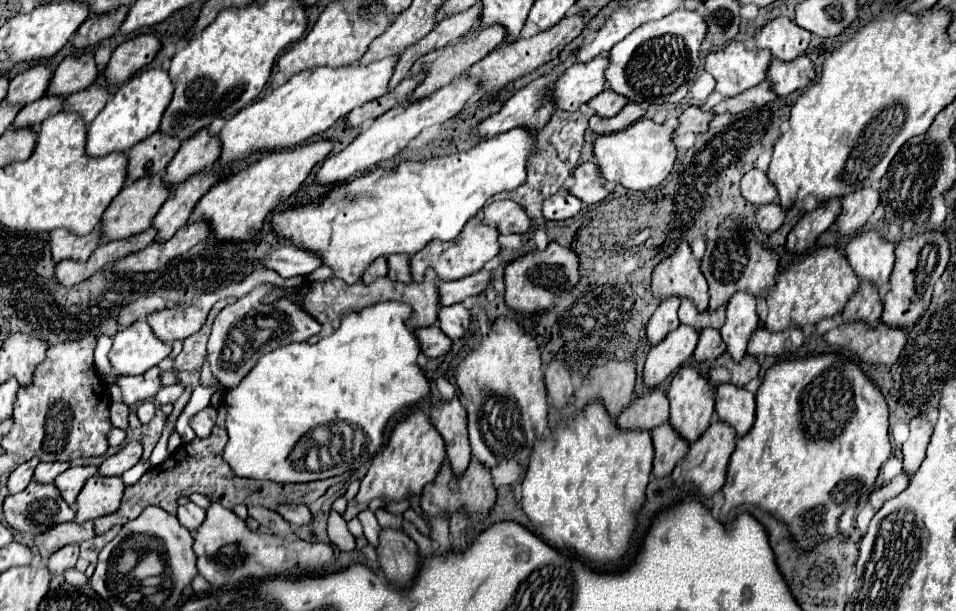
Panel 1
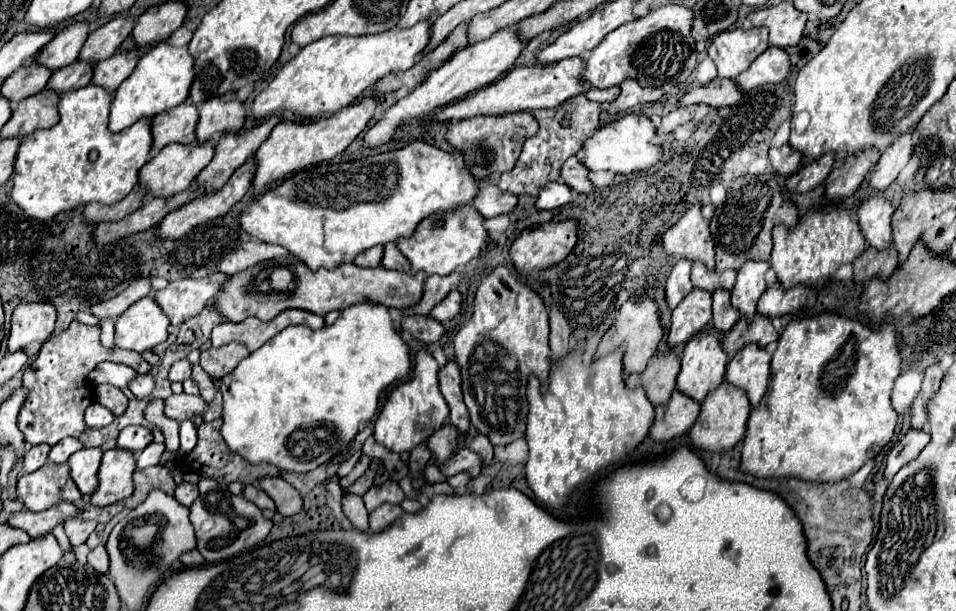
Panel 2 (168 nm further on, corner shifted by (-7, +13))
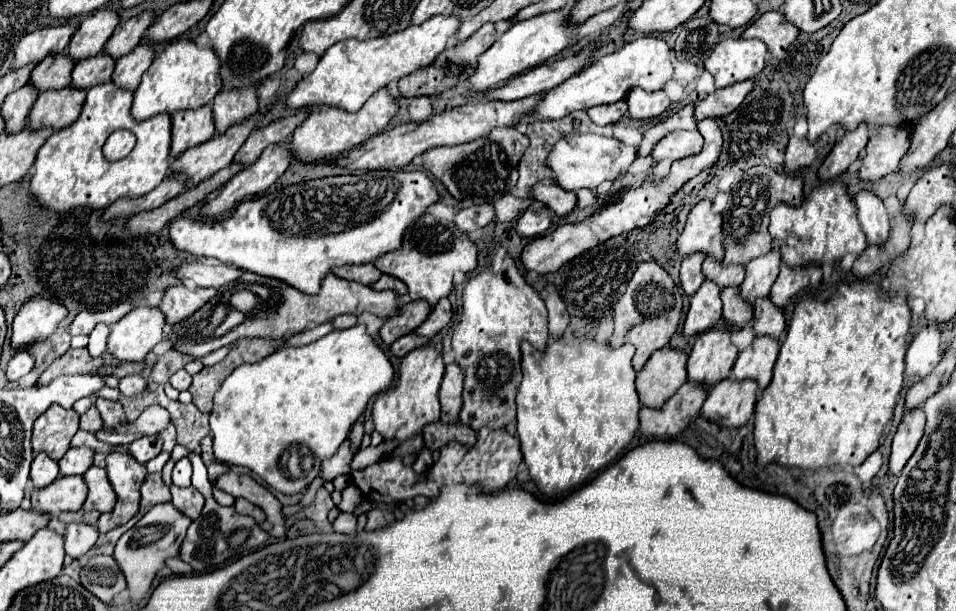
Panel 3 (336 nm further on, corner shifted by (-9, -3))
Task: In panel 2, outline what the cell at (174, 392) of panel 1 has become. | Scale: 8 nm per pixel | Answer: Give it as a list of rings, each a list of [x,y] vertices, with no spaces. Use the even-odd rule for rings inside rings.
[[[179,360],[171,366],[169,370],[169,380],[171,382],[185,382],[187,378],[191,378],[191,364],[189,360]]]

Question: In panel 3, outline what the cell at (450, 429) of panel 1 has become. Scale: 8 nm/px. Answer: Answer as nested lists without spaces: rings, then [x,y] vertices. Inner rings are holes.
[[[447,364],[443,384],[439,390],[441,400],[441,420],[457,422],[457,412],[461,410],[461,392],[463,392],[463,370],[457,364]]]

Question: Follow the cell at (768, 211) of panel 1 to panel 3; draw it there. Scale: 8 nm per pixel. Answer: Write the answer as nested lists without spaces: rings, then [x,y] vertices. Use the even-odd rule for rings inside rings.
[[[859,124],[859,128],[845,132],[839,142],[833,146],[831,154],[825,158],[825,162],[819,168],[819,180],[831,180],[843,174],[851,162],[857,160],[859,152],[869,142],[869,126]]]

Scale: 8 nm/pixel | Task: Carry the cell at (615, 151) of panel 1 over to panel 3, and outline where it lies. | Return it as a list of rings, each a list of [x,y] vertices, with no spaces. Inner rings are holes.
[[[569,132],[565,134],[549,152],[547,166],[553,172],[553,180],[565,188],[567,192],[577,192],[581,188],[597,188],[601,182],[613,182],[621,170],[627,170],[629,164],[637,158],[635,146],[625,146],[615,138],[605,138],[599,134],[583,134],[583,132]]]

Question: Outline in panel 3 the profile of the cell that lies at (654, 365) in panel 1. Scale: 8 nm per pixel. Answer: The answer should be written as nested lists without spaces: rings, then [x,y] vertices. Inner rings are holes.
[[[705,280],[701,288],[691,296],[691,306],[683,326],[685,336],[707,330],[709,326],[715,326],[717,320],[721,320],[723,304],[721,304],[719,292],[721,288],[713,280]]]

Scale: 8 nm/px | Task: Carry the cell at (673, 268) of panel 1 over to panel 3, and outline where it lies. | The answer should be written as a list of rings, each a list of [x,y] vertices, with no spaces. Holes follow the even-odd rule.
[[[701,200],[689,212],[683,234],[677,240],[677,250],[683,256],[693,252],[705,252],[717,260],[723,260],[723,218],[711,212],[711,200]]]

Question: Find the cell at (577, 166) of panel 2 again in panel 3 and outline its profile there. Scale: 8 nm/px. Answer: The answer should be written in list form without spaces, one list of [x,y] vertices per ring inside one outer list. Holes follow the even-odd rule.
[[[551,178],[535,184],[531,188],[531,198],[543,206],[547,206],[555,216],[565,216],[567,212],[573,210],[577,198],[573,192],[565,192],[563,188],[557,188],[557,184],[553,184]]]

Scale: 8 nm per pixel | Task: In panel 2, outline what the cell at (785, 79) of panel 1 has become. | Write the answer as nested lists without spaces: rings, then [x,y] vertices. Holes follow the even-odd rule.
[[[767,48],[763,54],[755,58],[751,68],[743,72],[743,76],[737,76],[739,86],[747,92],[751,88],[771,84],[771,82],[783,82],[791,72],[791,58],[783,48]]]

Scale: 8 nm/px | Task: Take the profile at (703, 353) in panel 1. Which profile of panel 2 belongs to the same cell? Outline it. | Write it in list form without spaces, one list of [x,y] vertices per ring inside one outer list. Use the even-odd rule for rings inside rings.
[[[713,292],[713,328],[721,334],[731,330],[731,326],[739,320],[739,314],[731,308],[729,292]]]

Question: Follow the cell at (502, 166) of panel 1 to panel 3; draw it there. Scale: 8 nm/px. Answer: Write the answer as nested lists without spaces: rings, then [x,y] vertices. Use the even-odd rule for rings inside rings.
[[[377,170],[349,176],[331,176],[293,184],[253,200],[243,200],[237,204],[231,216],[221,220],[175,218],[169,224],[169,238],[181,252],[217,258],[221,264],[281,280],[303,294],[317,294],[321,278],[329,274],[333,266],[373,262],[377,260],[377,256],[397,248],[397,244],[401,244],[405,228],[409,228],[409,224],[413,224],[417,216],[421,216],[431,204],[435,204],[437,198],[439,194],[433,186],[433,180],[423,170]]]

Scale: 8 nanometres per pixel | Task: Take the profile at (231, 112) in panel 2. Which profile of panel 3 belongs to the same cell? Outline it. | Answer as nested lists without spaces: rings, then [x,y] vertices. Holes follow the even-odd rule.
[[[235,88],[235,90],[221,90],[213,100],[213,116],[215,128],[223,134],[235,122],[241,122],[255,114],[259,108],[257,88]]]

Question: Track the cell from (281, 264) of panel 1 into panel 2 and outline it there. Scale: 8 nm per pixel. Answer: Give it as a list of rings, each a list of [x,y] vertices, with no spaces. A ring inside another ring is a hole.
[[[251,240],[243,246],[239,246],[237,250],[233,250],[231,254],[227,254],[219,262],[217,270],[225,272],[225,274],[235,274],[235,272],[243,272],[243,270],[247,270],[259,262],[285,258],[285,256],[293,256],[293,254],[279,244],[265,244],[261,240]]]

